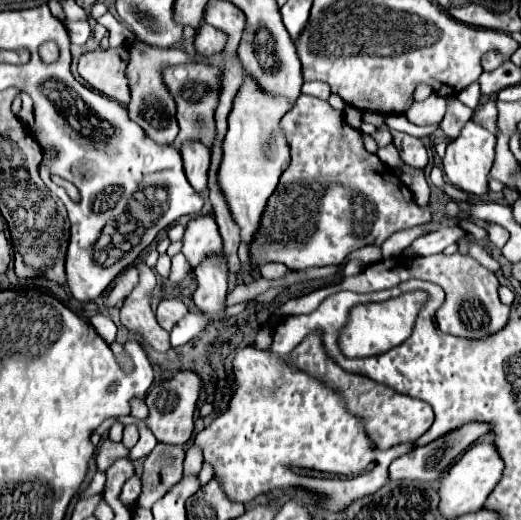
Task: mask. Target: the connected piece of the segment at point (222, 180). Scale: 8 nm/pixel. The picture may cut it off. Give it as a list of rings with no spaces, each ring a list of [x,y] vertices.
[[[245,75],[245,81],[235,97],[231,115],[229,115],[229,129],[223,139],[223,157],[217,169],[217,183],[219,189],[229,205],[233,221],[241,229],[241,241],[251,247],[255,235],[261,225],[263,211],[267,207],[269,197],[273,195],[281,173],[289,165],[289,147],[279,131],[279,119],[291,109],[287,99],[269,97],[259,91],[257,83]]]

